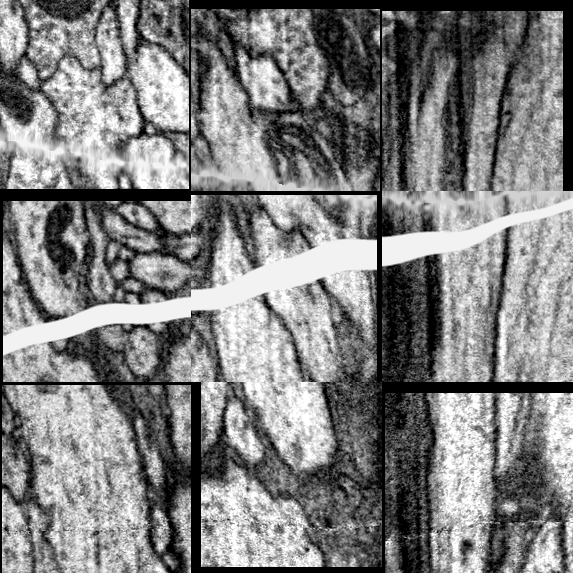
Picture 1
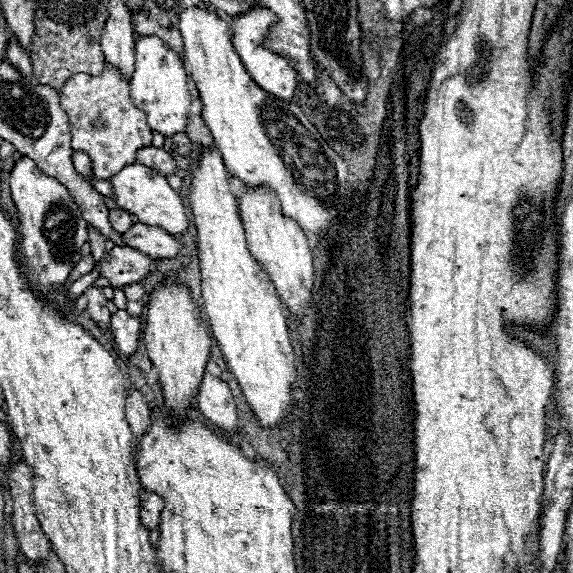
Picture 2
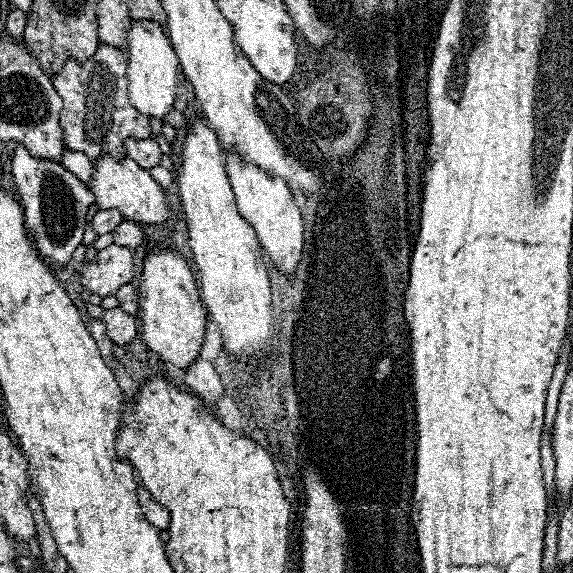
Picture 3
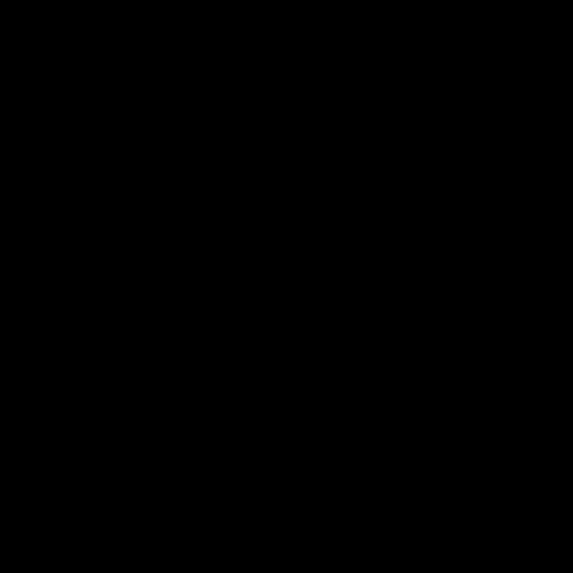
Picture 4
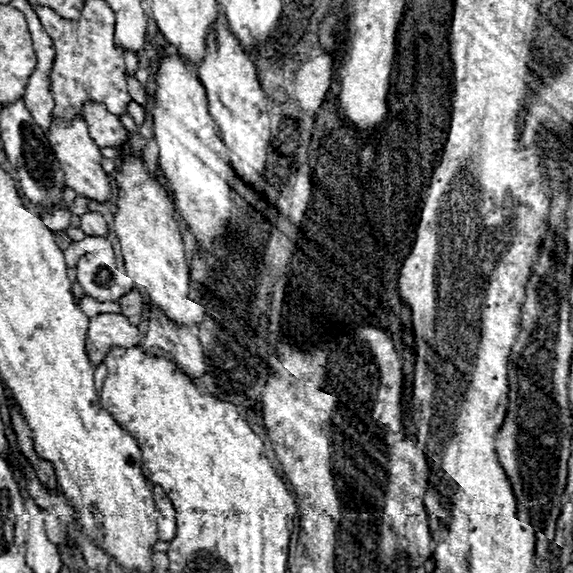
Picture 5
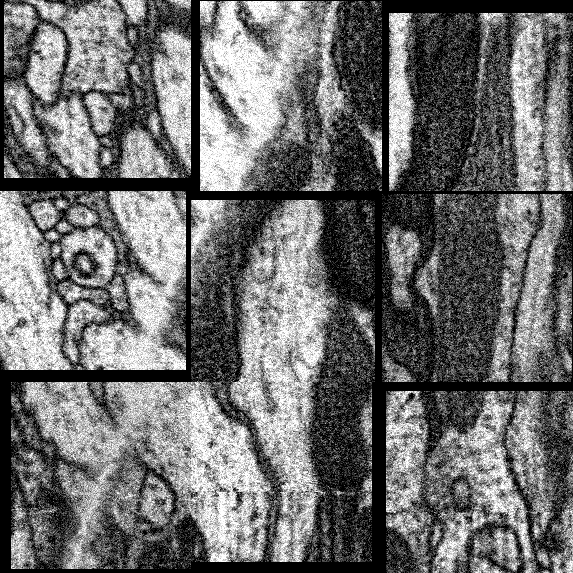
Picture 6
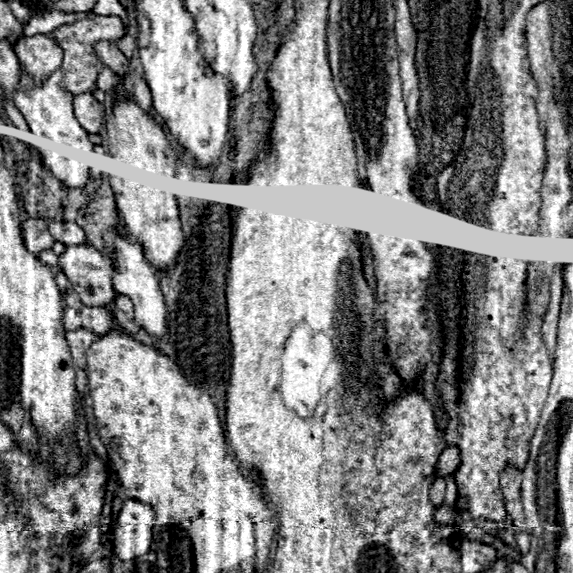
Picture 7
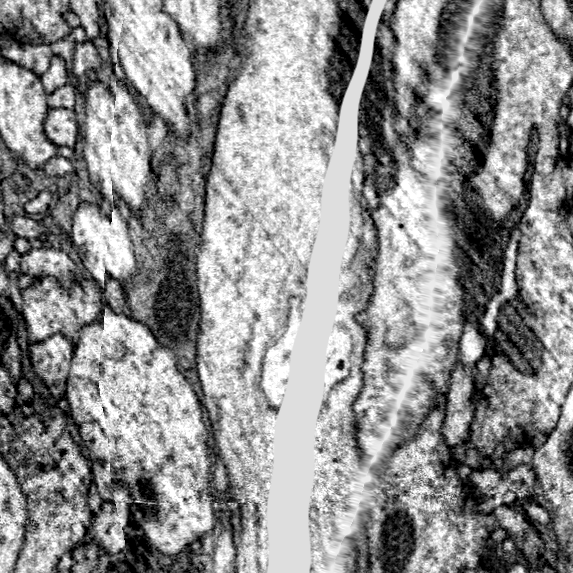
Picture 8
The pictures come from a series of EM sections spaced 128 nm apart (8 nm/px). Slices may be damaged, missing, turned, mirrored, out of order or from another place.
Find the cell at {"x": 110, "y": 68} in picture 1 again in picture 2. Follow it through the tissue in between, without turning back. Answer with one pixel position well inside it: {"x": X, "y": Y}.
{"x": 118, "y": 39}

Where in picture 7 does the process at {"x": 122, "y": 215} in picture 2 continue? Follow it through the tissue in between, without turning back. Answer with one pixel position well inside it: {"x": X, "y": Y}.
{"x": 36, "y": 233}

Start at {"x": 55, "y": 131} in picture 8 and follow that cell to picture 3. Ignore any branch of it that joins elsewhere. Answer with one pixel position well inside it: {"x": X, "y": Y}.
{"x": 146, "y": 153}

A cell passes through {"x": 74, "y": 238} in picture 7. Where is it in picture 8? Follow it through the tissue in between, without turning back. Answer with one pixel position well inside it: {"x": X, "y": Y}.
{"x": 24, "y": 227}

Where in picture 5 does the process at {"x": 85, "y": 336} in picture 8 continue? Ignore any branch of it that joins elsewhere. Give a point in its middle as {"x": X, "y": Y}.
{"x": 228, "y": 563}

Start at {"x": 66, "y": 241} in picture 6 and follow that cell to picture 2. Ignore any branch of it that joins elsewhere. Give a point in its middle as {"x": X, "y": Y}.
{"x": 124, "y": 266}

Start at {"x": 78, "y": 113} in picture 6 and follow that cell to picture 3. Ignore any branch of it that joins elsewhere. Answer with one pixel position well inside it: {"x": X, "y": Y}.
{"x": 124, "y": 186}

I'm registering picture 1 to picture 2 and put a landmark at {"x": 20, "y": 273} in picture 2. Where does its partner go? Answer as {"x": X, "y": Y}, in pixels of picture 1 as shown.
{"x": 25, "y": 270}

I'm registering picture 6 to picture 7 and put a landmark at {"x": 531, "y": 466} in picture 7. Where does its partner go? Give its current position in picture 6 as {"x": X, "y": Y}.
{"x": 540, "y": 451}

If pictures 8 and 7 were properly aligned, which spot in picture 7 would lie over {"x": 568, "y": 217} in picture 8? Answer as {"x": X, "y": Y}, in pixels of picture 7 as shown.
{"x": 552, "y": 224}

